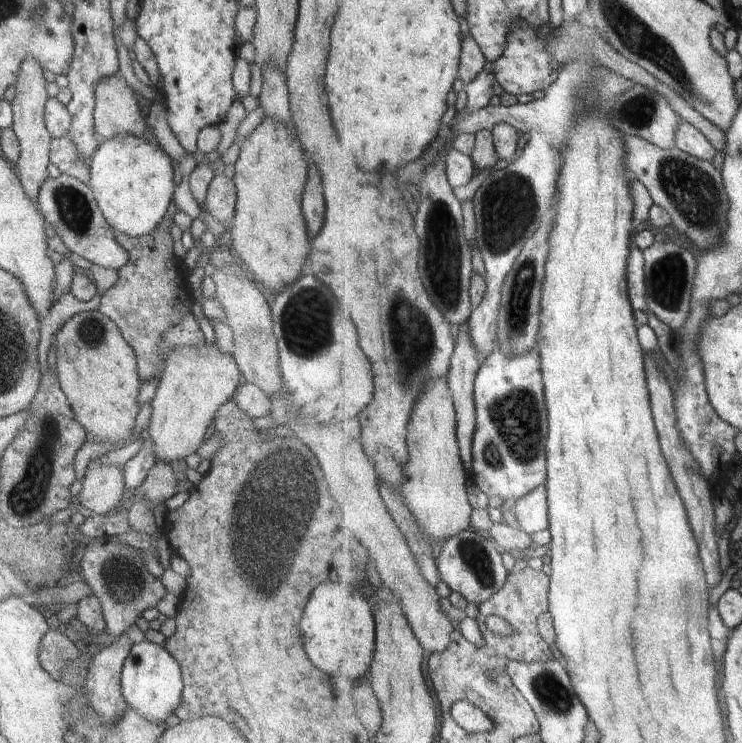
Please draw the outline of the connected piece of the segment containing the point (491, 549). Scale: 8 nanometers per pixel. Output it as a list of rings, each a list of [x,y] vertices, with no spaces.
[[[472,527],[445,542],[437,563],[441,577],[450,589],[461,594],[468,603],[474,603],[478,607],[492,600],[505,588],[504,584],[509,580],[504,556],[498,550],[498,543],[486,532]]]

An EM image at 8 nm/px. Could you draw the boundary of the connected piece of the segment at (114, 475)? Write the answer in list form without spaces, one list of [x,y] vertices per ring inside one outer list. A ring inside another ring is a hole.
[[[100,457],[89,463],[89,470],[83,480],[83,488],[78,494],[79,504],[92,513],[92,516],[106,515],[116,509],[122,496],[126,494],[123,469],[120,465],[106,466],[100,462]]]

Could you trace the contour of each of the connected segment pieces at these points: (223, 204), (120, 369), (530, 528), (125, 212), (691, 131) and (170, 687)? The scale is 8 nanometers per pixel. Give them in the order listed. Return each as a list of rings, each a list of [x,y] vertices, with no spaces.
[[[221,174],[210,182],[204,204],[214,219],[229,226],[235,212],[236,200],[233,180]]]
[[[98,310],[76,314],[56,334],[56,353],[59,386],[68,398],[75,420],[82,428],[93,435],[98,443],[112,449],[120,448],[121,444],[128,445],[132,443],[132,438],[138,438],[140,431],[136,428],[136,417],[141,408],[138,396],[143,383],[139,378],[134,350],[122,337],[116,324]]]
[[[546,485],[538,486],[530,494],[526,494],[524,498],[514,503],[513,508],[528,534],[550,529],[550,497]]]
[[[118,134],[112,140],[102,142],[96,150],[90,164],[89,187],[93,191],[96,205],[103,215],[104,223],[112,230],[131,238],[141,238],[151,234],[161,223],[164,216],[173,208],[172,160],[162,150],[150,143],[145,136],[136,137],[130,134]]]
[[[688,121],[678,128],[676,142],[680,150],[686,151],[688,154],[696,156],[696,158],[706,159],[708,162],[713,162],[716,158],[718,149],[715,144],[710,142],[710,139],[702,130],[698,130]]]
[[[146,640],[134,645],[121,675],[124,701],[148,721],[164,721],[166,716],[174,714],[182,699],[183,678],[180,670],[178,662],[164,648]]]

